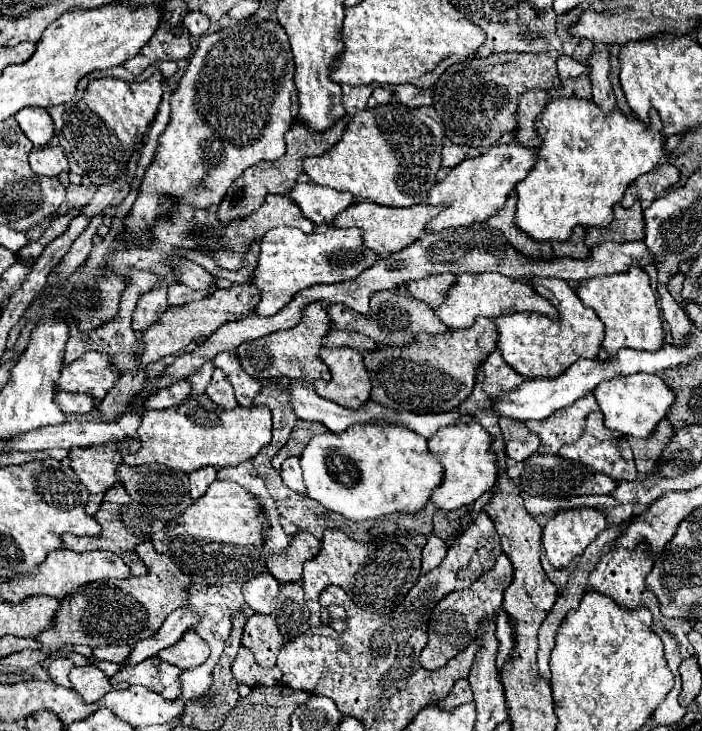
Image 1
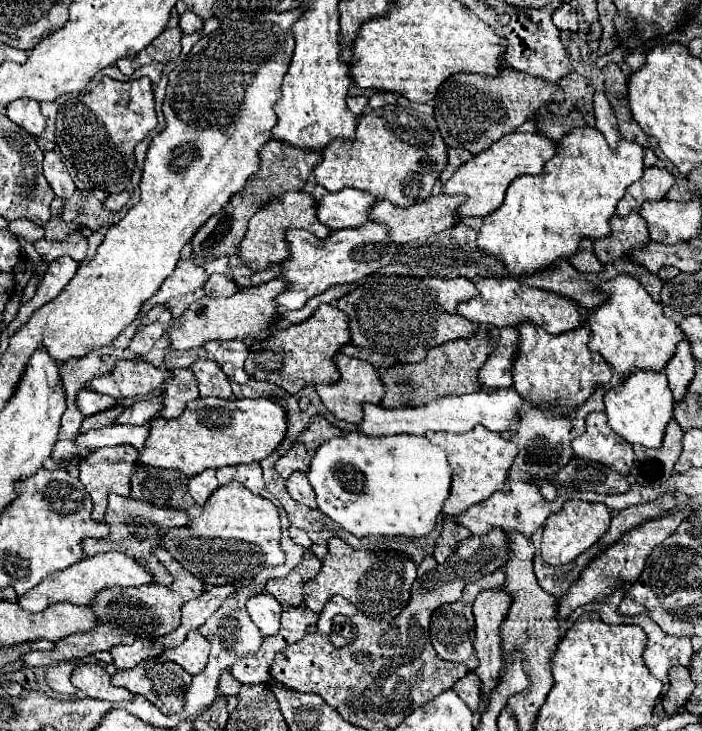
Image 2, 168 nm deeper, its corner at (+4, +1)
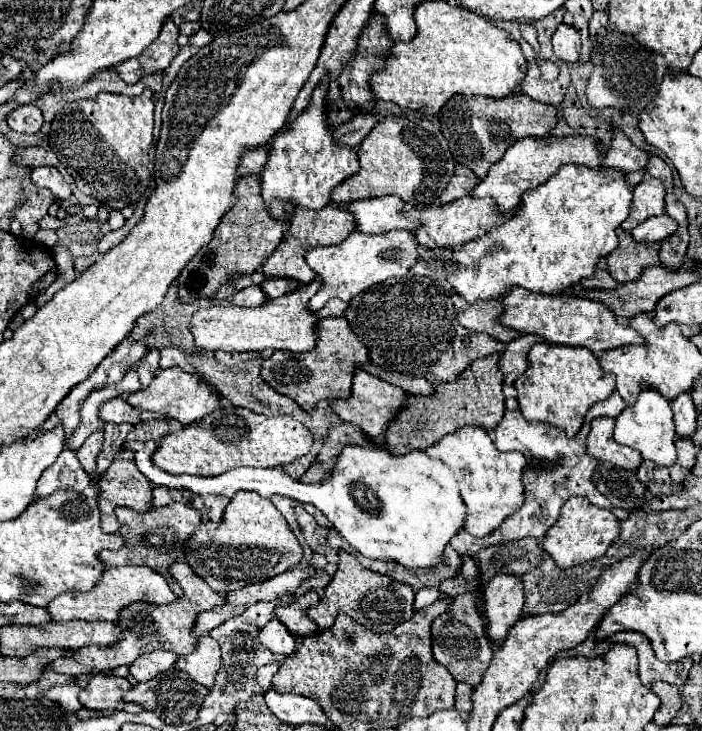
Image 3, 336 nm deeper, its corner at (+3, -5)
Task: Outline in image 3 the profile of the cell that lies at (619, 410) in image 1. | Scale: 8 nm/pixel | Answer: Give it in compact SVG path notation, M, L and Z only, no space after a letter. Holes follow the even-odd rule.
M645 389L639 393L639 399L635 405L627 407L615 423L615 441L621 445L629 445L637 449L643 459L653 461L655 465L669 467L677 461L677 449L675 449L675 425L673 425L673 411L665 397L661 397L653 389Z

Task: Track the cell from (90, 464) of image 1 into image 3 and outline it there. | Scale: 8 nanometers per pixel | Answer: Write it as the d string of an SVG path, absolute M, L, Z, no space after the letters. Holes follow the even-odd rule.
M121 449L115 459L113 465L103 473L101 477L101 493L99 493L99 509L101 509L101 525L105 533L119 533L119 521L115 517L115 507L131 507L135 511L151 511L151 483L147 481L147 477L135 467L135 459L133 459L133 451L129 449Z

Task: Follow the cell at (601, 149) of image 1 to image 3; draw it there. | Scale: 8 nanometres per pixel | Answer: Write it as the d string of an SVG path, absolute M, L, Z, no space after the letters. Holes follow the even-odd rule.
M563 165L549 181L533 191L527 191L513 217L509 217L503 225L461 245L459 249L453 249L451 261L459 265L459 269L447 277L453 293L461 295L469 303L505 297L515 285L529 291L559 295L571 291L581 279L591 279L599 259L607 257L617 247L615 231L627 219L631 207L633 187L627 185L625 175L615 177L615 173L615 169L591 171L583 165Z

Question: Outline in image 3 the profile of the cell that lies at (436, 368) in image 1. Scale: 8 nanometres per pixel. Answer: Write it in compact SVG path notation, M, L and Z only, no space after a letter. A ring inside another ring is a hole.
M499 353L485 359L477 359L457 381L441 383L431 397L409 395L405 411L385 431L385 447L393 455L405 455L409 451L425 451L445 435L461 427L495 427L505 415L505 397L501 391L503 375L499 371Z

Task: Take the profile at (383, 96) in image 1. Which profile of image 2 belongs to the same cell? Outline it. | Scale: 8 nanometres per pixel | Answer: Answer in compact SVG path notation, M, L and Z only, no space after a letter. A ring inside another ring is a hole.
M360 95L360 97L348 97L348 107L354 115L362 115L362 111L366 109L368 105L368 97L366 95Z

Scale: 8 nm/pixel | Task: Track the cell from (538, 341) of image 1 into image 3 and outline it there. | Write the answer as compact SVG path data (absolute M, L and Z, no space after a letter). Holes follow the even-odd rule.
M537 343L529 353L529 369L525 371L525 379L515 381L519 409L529 421L551 423L567 433L567 437L575 437L583 425L587 409L607 399L615 391L613 375L601 371L597 357L585 347L563 347Z

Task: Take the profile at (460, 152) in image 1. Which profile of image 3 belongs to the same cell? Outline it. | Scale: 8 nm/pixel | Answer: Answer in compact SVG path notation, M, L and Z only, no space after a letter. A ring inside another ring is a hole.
M457 163L455 167L455 175L451 177L449 185L445 187L445 191L441 193L441 203L451 203L459 197L465 197L465 195L471 195L473 191L473 185L477 185L477 177L473 171L469 171L469 167L461 167Z

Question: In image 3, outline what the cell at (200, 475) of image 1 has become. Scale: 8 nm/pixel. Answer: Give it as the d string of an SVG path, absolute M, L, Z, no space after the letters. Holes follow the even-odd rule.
M205 495L203 503L209 509L209 519L215 521L215 523L219 523L223 519L225 507L229 505L229 499L227 497L217 497L217 495Z

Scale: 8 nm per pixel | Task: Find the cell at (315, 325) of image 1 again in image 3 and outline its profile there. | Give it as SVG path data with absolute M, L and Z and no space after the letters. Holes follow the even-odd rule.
M345 317L321 319L317 325L317 347L293 355L287 351L275 351L269 359L263 361L261 377L281 395L291 397L303 411L311 411L321 399L335 401L347 399L351 395L353 375L361 363L369 361L367 347L359 341L359 337L351 331Z

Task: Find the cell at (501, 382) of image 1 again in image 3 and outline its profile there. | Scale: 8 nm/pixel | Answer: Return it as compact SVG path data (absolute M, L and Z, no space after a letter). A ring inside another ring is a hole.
M521 335L519 339L505 345L505 353L499 359L499 369L505 375L507 385L513 385L515 379L519 379L527 371L527 367L529 367L527 355L529 355L531 347L535 343L543 343L543 341L545 339L541 339L539 335Z

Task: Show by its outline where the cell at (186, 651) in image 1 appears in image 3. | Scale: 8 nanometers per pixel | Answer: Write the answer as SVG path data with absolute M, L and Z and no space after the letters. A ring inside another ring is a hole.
M199 637L197 649L189 655L179 657L175 667L189 673L197 683L209 689L213 687L217 671L221 667L221 647L211 637Z

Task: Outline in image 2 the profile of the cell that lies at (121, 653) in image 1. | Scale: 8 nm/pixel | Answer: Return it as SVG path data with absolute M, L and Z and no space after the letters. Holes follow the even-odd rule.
M142 641L142 643L132 643L132 645L116 645L116 649L112 649L110 655L118 669L130 669L144 659L160 655L162 651L164 651L164 647Z

